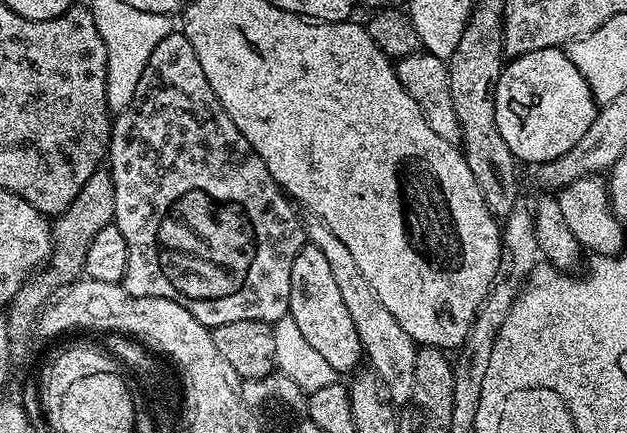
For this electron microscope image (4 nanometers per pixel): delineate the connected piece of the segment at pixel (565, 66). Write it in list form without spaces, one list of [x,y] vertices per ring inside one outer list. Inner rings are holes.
[[[562,47],[533,50],[533,54],[521,54],[508,59],[503,65],[503,73],[495,87],[495,113],[497,114],[497,130],[501,130],[501,138],[505,138],[505,146],[515,155],[516,161],[523,160],[530,166],[538,166],[556,160],[565,155],[581,138],[585,138],[585,130],[593,126],[597,105],[591,93],[589,82],[577,70],[570,55]]]

